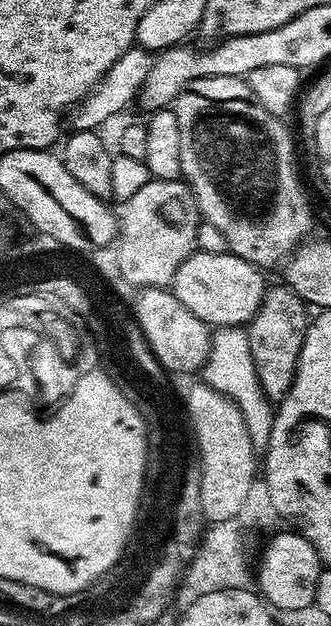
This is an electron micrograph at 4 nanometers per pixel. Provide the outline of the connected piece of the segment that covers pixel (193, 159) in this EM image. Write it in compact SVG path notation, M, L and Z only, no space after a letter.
M241 76L232 78L196 78L188 82L188 86L174 100L172 105L176 114L176 122L180 125L180 166L181 179L189 184L194 191L198 203L201 219L207 224L216 226L220 234L224 234L226 246L235 256L244 258L249 264L257 264L263 270L269 270L273 264L281 265L283 261L294 255L294 249L311 235L310 232L310 204L306 201L306 192L298 181L298 172L294 169L294 144L290 141L290 132L285 128L283 121L277 116L268 114L264 106L252 94L252 90Z

